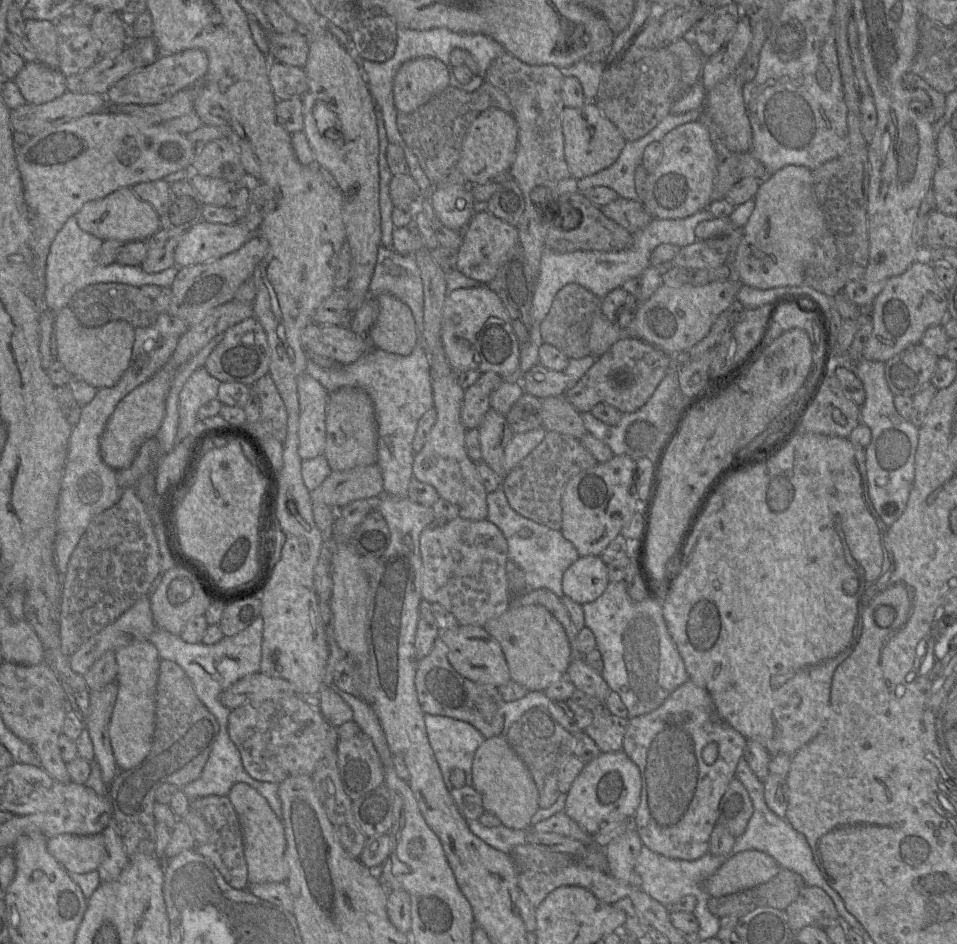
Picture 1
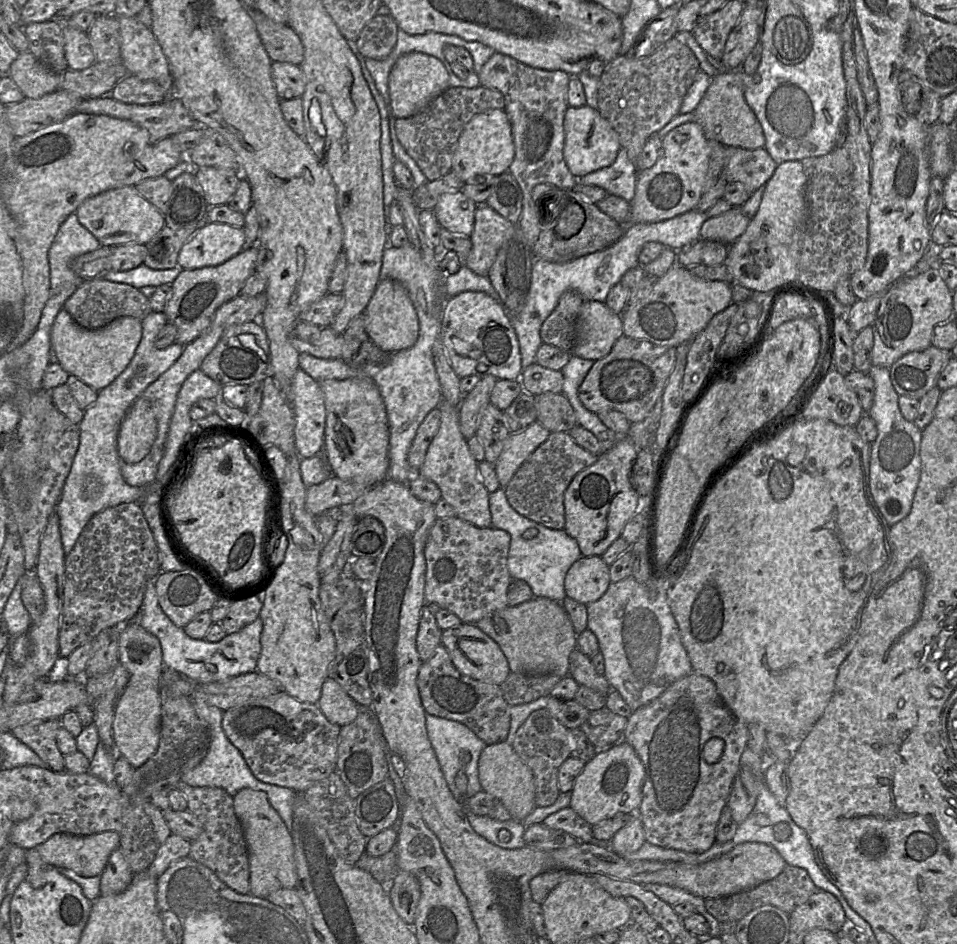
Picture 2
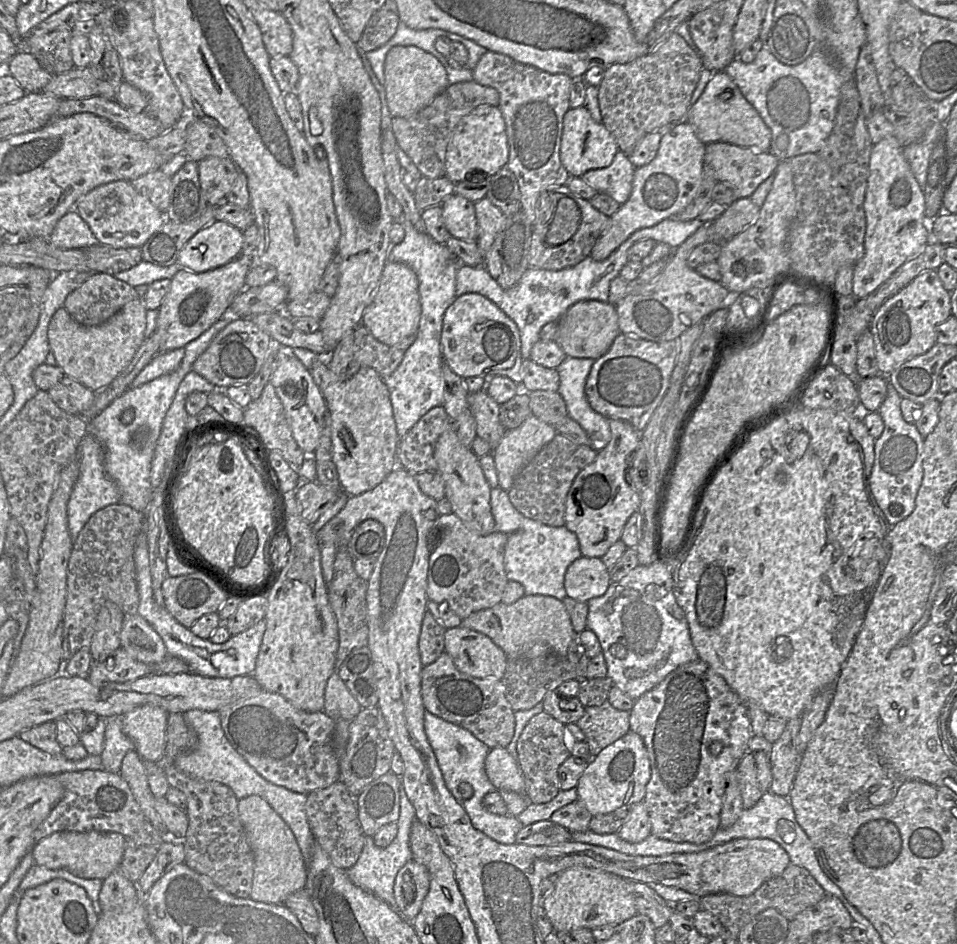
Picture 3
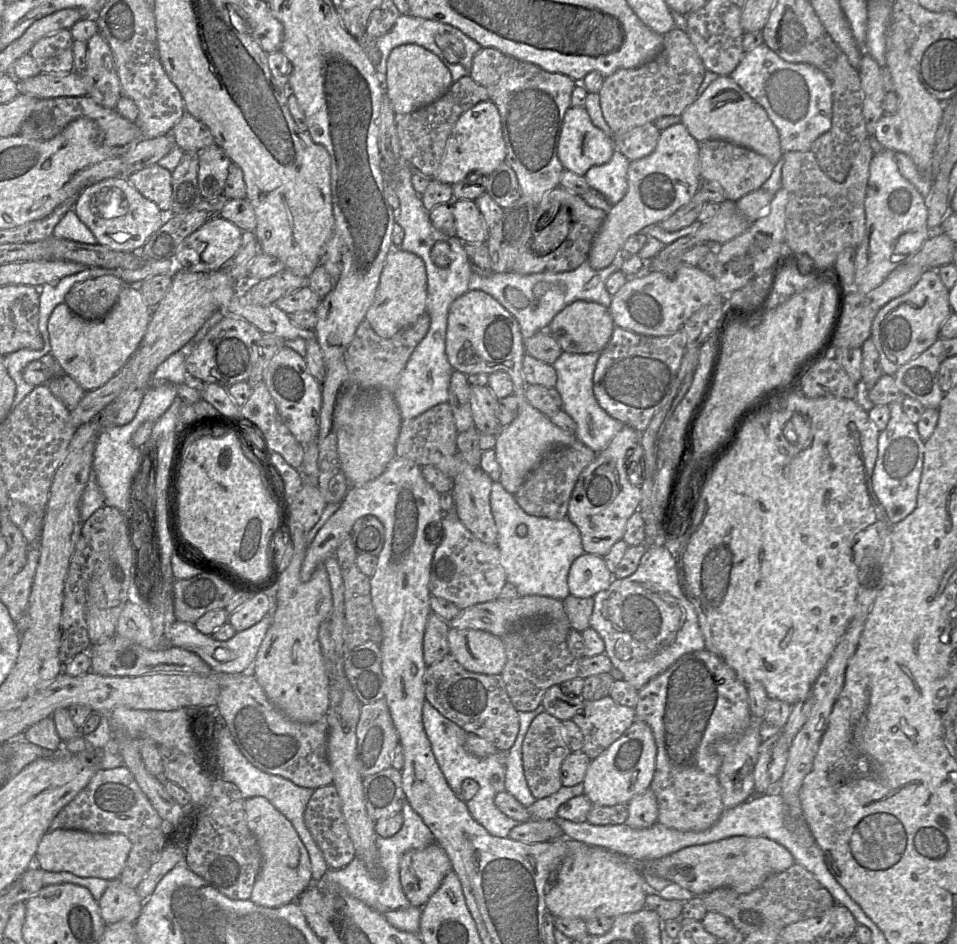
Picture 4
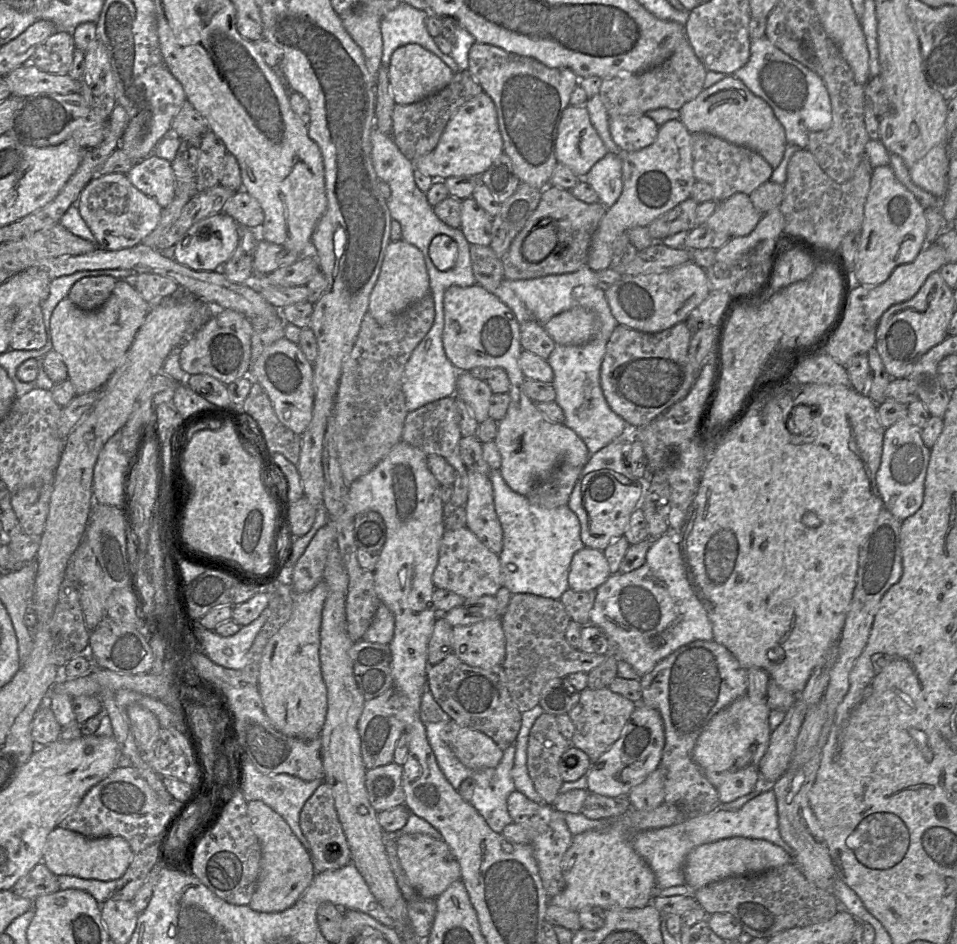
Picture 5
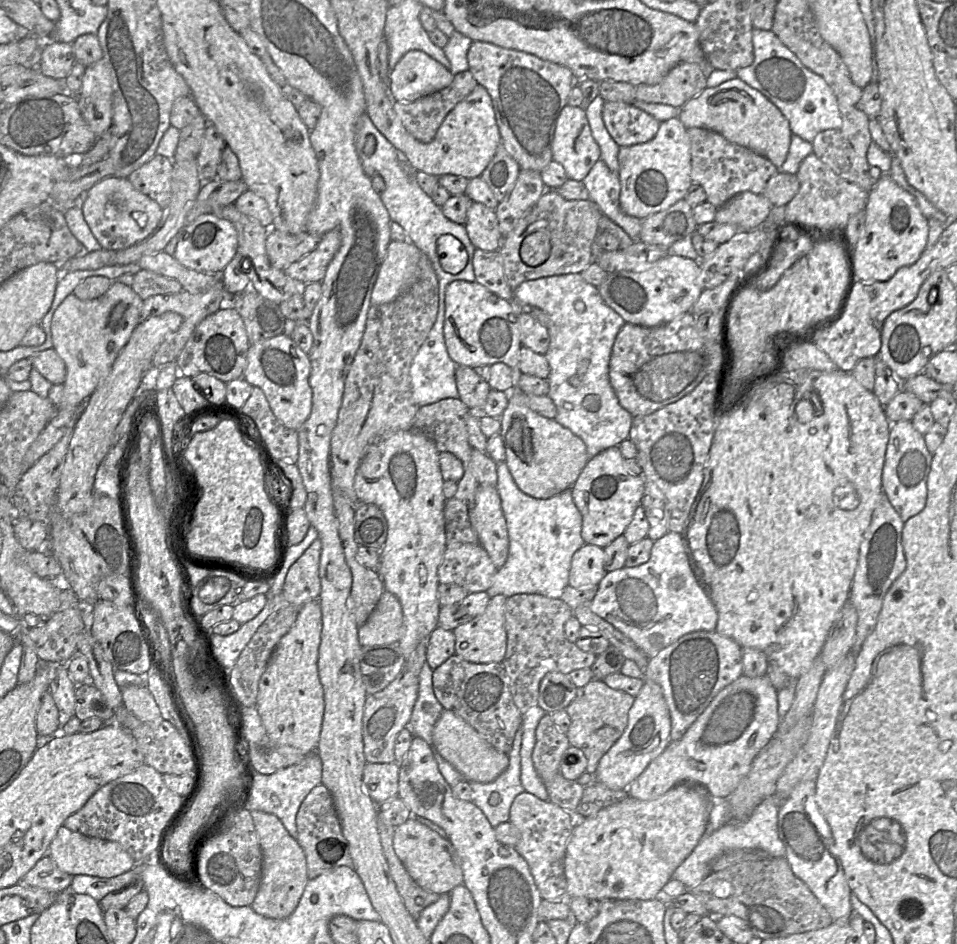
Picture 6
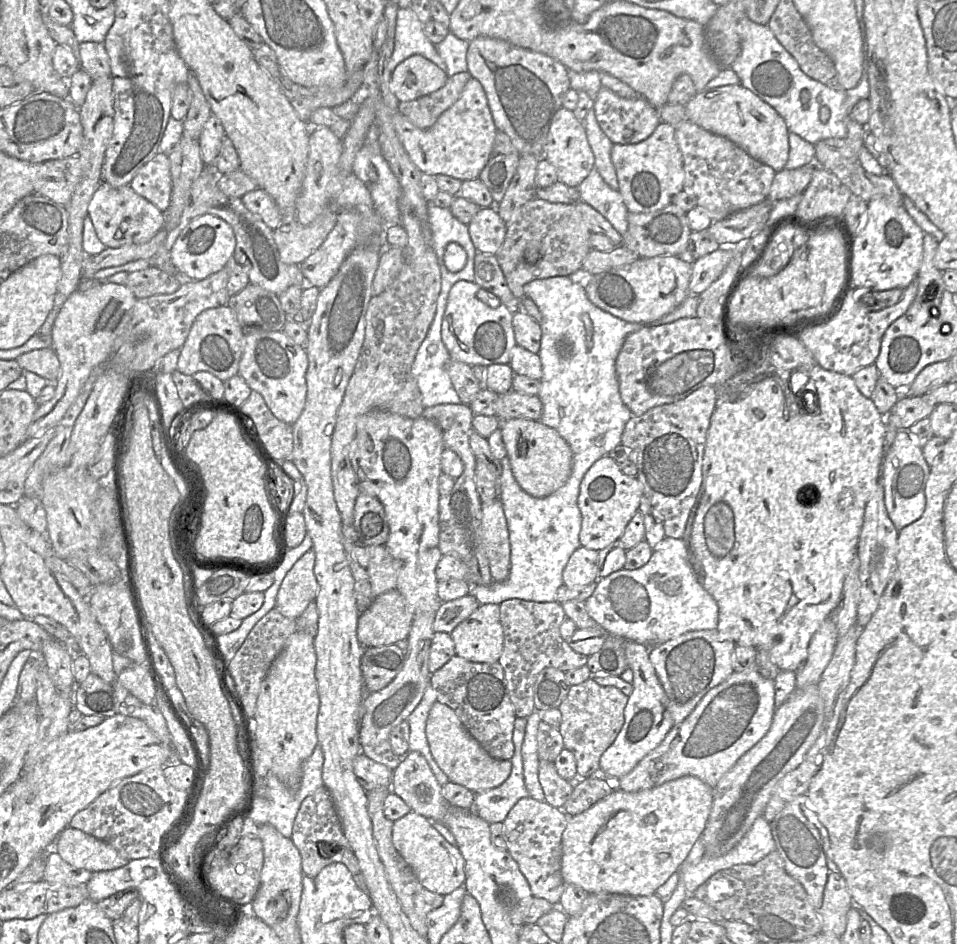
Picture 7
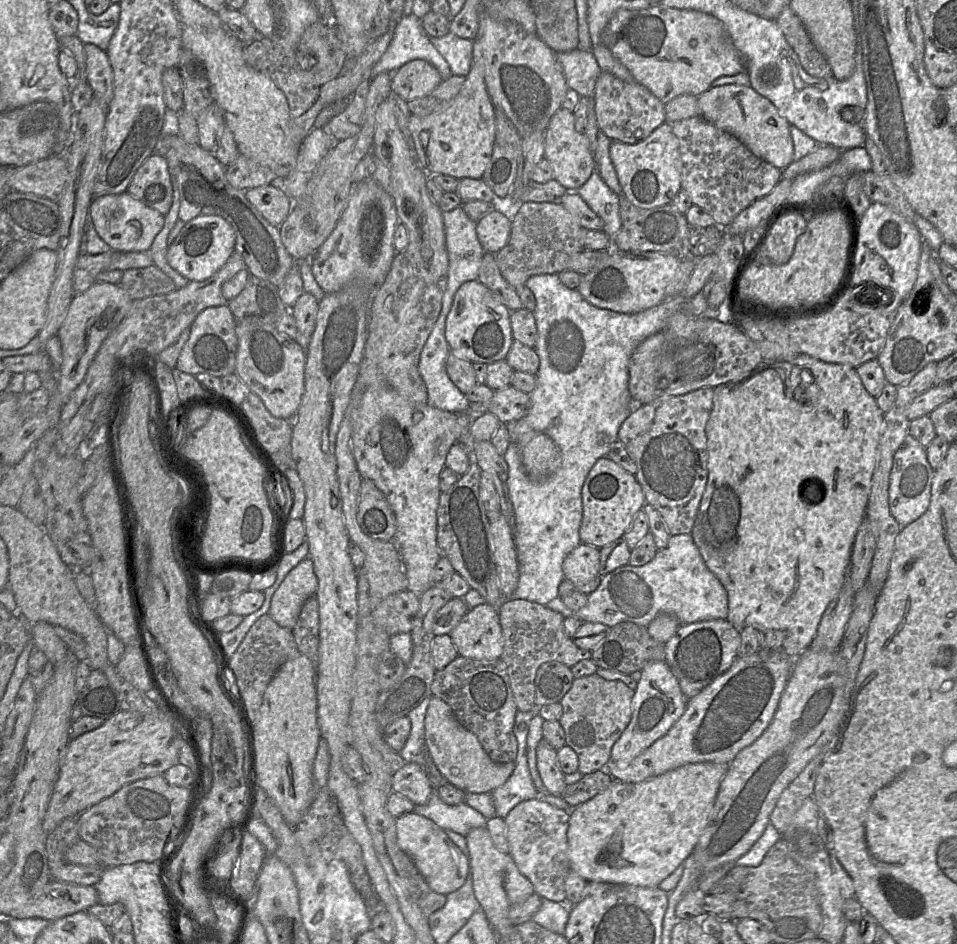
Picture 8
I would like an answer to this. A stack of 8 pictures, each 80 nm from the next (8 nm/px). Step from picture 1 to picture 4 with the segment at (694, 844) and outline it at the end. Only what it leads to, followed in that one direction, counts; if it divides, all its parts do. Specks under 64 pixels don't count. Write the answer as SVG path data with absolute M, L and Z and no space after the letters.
M703 649L685 654L645 684L638 691L634 709L636 719L651 728L657 748L655 772L649 786L657 799L657 822L680 831L700 832L710 828L723 812L718 778L722 760L714 753L714 744L740 736L751 725L747 685L721 657Z

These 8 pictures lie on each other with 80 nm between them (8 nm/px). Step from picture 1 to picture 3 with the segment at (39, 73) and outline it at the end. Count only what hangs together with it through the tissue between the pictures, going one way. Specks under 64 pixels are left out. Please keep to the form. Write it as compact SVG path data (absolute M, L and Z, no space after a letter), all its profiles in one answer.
M20 49L9 61L8 72L26 92L42 92L53 77L27 49Z

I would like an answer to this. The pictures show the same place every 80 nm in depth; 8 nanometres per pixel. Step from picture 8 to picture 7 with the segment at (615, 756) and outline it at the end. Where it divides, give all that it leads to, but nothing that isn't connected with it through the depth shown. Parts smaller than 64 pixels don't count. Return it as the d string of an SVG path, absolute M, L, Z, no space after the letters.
M625 641L628 667L634 673L634 690L625 708L625 723L611 746L600 758L600 772L610 779L620 779L628 774L648 753L654 750L676 724L672 701L650 660L650 648L635 641Z

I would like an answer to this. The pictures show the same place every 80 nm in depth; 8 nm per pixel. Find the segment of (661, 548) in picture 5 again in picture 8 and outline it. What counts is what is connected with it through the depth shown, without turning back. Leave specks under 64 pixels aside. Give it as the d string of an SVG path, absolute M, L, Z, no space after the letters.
M691 534L670 535L667 546L658 550L655 557L643 566L627 564L602 576L598 588L588 594L587 599L586 605L576 612L570 610L560 597L554 598L546 606L561 613L564 618L573 616L582 622L602 623L608 627L625 621L647 627L660 613L674 615L680 625L726 619L728 615L727 592L718 578L706 566Z

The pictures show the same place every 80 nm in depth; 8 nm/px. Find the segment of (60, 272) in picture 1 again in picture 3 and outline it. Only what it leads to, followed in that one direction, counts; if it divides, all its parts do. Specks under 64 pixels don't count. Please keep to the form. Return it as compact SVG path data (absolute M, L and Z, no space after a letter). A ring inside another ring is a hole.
M74 209L60 218L49 240L55 247L66 250L84 250L99 244L87 223ZM142 260L134 267L113 276L135 288L139 298L144 299L148 285L161 279L172 279L181 269L178 263L163 267Z

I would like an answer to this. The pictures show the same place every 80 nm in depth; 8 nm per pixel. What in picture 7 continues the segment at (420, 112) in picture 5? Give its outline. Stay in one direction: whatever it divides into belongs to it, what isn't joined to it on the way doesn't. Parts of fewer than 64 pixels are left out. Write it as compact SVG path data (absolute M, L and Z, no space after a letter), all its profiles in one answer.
M468 71L449 76L445 85L437 91L415 100L400 101L398 110L418 128L429 129L435 124L439 116L459 99L466 83L471 77Z

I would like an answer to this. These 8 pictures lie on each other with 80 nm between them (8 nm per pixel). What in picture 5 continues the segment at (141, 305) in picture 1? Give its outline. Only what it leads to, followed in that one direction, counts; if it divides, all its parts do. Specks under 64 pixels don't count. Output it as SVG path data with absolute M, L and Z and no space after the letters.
M112 276L85 277L72 286L67 298L83 311L95 311L109 299L116 282Z

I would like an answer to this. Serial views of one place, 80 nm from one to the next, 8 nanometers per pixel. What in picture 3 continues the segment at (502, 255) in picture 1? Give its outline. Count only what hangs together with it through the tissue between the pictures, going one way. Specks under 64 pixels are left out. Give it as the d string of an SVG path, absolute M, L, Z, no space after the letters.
M487 196L474 203L478 236L476 244L483 254L486 254L498 232L503 227L505 215Z

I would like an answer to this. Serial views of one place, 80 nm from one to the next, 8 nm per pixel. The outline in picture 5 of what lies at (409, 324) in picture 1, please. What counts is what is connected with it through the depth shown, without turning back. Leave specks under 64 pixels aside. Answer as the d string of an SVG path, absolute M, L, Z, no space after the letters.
M402 239L391 241L386 249L378 280L370 295L368 313L380 325L386 325L428 293L429 275L422 252Z

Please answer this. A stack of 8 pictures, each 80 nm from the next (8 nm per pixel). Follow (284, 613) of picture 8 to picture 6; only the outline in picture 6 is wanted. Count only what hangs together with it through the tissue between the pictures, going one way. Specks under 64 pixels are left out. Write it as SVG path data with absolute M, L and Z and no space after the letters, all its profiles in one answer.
M317 538L290 567L285 577L282 594L297 609L312 600L319 599L321 549L321 541Z

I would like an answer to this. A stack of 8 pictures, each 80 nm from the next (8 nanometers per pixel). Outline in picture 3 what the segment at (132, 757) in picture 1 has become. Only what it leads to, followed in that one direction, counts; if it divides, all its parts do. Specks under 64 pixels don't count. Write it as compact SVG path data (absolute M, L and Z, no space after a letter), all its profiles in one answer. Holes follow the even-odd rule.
M138 613L124 615L120 645L133 658L147 664L159 663L167 655L161 637ZM143 705L122 716L122 731L134 744L134 749L144 762L157 762L162 758L166 741L169 713L155 705Z

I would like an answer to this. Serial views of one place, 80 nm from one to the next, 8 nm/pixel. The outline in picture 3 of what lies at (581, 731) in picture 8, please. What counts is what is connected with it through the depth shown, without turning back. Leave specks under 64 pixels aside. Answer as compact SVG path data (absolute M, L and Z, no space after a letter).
M606 701L600 706L586 707L584 715L576 722L576 725L586 736L592 757L596 757L605 747L630 731L629 719L630 712L618 710Z

